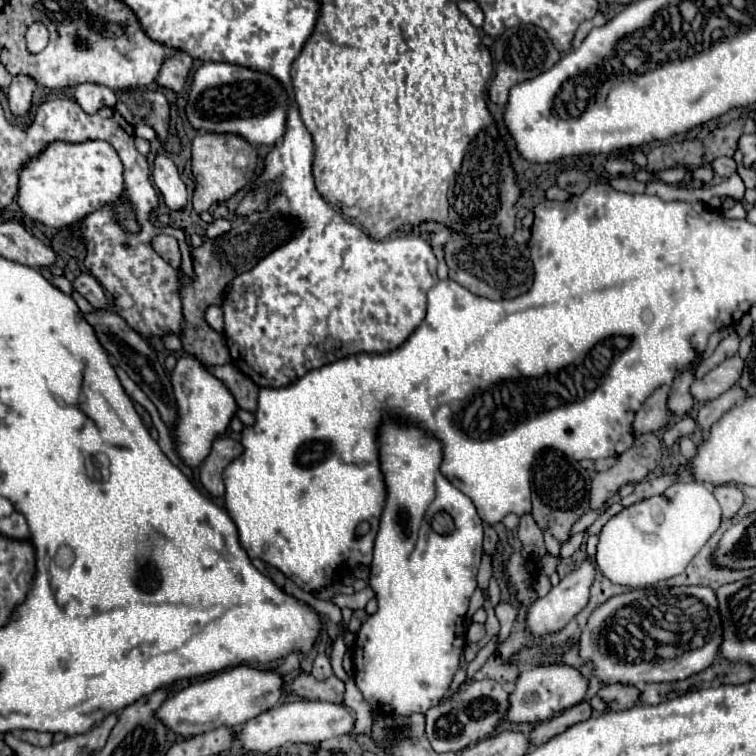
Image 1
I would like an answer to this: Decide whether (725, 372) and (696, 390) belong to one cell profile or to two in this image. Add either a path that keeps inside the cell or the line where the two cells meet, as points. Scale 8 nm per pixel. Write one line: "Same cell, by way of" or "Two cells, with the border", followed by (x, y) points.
Same cell, by way of (711, 386)

